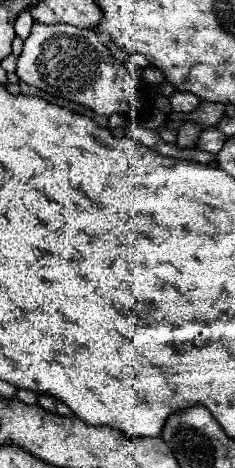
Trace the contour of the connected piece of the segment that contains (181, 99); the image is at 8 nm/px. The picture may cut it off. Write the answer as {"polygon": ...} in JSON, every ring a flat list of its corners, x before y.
{"polygon":[[175,92,173,96,171,96,171,106,173,106,173,110,175,112,185,112,185,114,189,114,189,112,193,112,197,106,199,106,199,98,197,96,193,96,193,94,189,94,189,92]]}

